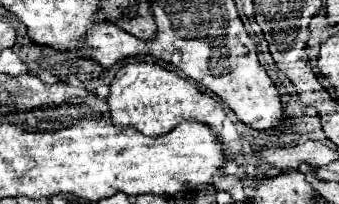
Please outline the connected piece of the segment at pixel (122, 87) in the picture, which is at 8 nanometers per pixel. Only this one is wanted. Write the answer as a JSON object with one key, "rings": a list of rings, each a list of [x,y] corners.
{"rings":[[[129,62],[121,66],[111,82],[111,94],[107,98],[111,110],[111,122],[115,126],[135,126],[145,136],[159,136],[173,130],[181,120],[205,122],[213,130],[221,128],[225,120],[223,106],[209,94],[195,88],[187,78],[163,68],[157,62]]]}

